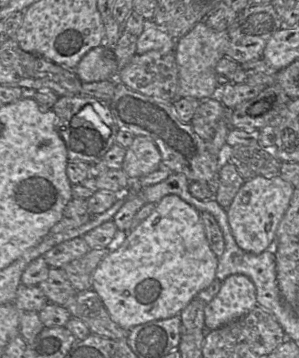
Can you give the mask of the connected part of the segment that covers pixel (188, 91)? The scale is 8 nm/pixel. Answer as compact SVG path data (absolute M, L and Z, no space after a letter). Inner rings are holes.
M204 21L197 23L186 35L176 41L177 98L195 98L202 101L213 96L217 87L221 85L216 79L216 65L225 57L228 44L227 30L216 31L208 27Z

